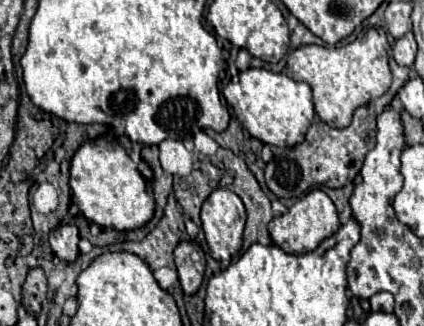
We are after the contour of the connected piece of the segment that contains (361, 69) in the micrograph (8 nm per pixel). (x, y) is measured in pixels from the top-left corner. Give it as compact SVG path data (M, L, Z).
M370 28L346 46L300 46L288 54L288 74L312 88L316 114L322 122L332 128L346 128L358 106L366 106L390 88L392 72L388 66L386 34Z

